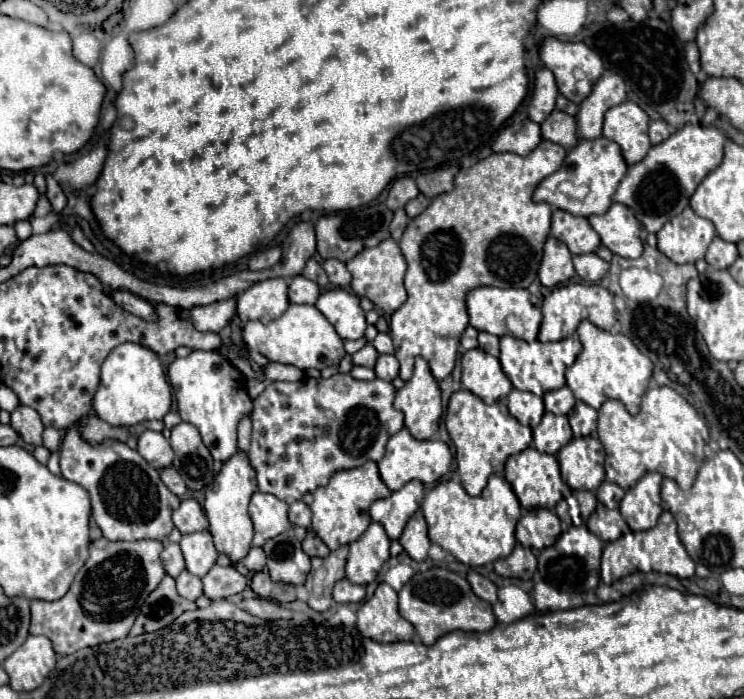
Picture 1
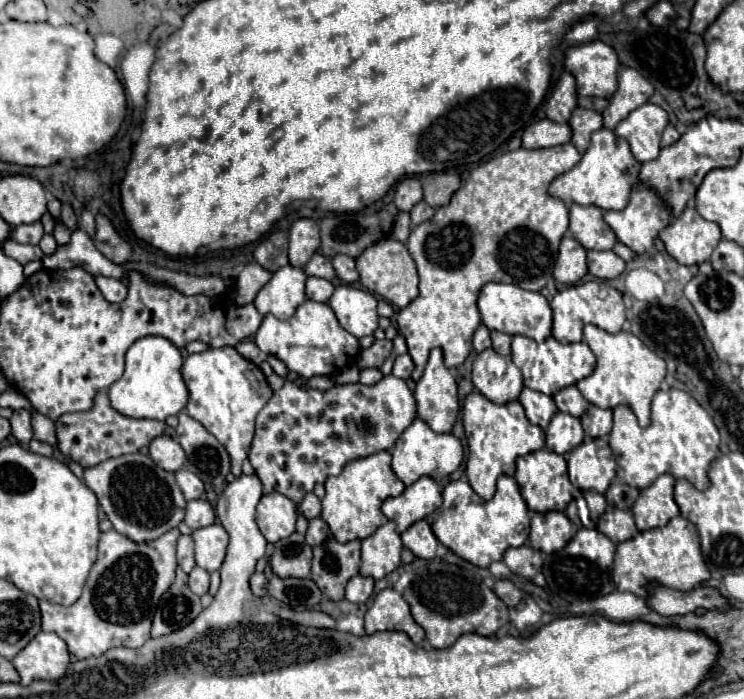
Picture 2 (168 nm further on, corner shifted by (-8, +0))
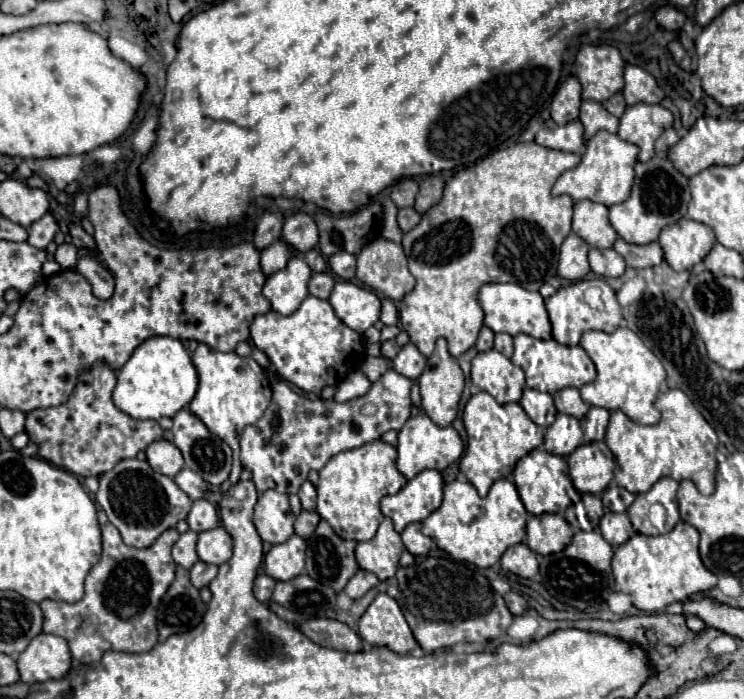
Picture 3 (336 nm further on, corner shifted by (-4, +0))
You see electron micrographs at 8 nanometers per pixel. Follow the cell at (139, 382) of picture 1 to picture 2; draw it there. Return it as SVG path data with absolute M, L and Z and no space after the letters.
M146 336L136 340L128 352L126 352L126 370L118 382L114 382L108 388L108 396L114 410L120 410L120 414L130 418L154 418L154 420L166 420L168 416L178 416L178 412L188 402L188 388L182 378L182 354L180 350L162 336Z

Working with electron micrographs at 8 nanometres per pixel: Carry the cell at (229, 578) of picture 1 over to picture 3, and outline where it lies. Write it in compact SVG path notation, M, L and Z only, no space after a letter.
M266 574L256 576L256 580L254 580L254 596L256 596L260 602L268 602L270 596L272 596L274 584L276 584L276 580L270 578L270 576L266 576Z

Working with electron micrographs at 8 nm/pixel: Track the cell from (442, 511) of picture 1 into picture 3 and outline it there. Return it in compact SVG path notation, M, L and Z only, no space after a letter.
M460 478L444 486L442 506L422 522L422 530L454 560L464 560L478 568L490 568L502 558L506 548L520 544L526 538L526 520L528 512L510 480L496 480L488 496L480 498L476 488L468 480Z

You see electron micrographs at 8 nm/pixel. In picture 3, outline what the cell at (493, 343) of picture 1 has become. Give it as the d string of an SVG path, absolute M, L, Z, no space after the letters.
M496 334L494 350L502 352L506 358L510 358L512 356L512 336L510 334Z

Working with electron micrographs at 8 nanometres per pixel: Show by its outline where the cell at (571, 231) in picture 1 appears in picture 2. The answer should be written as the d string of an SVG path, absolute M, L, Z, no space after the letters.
M580 204L570 206L570 232L586 250L612 250L616 244L616 234L604 222L602 214L604 212L598 206L580 206Z

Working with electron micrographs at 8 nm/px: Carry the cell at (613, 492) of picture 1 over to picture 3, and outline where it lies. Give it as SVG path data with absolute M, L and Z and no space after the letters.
M612 482L612 484L602 492L602 502L604 502L604 506L606 506L608 510L612 510L612 512L626 512L628 506L634 502L634 494Z

